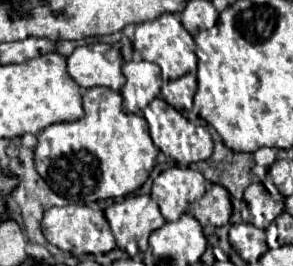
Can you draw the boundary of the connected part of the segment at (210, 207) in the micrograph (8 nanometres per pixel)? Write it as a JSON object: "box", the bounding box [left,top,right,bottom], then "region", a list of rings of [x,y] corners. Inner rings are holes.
{"box":[194,184,232,226],"region":[[[210,184],[204,198],[200,198],[200,202],[194,204],[194,218],[206,226],[224,226],[228,224],[230,216],[232,216],[232,204],[230,204],[230,196],[228,190],[218,186],[218,184]]]}

